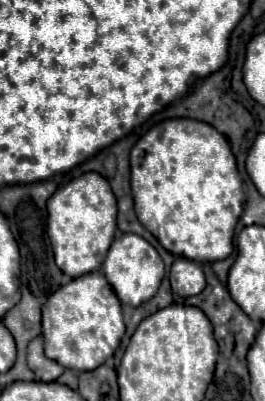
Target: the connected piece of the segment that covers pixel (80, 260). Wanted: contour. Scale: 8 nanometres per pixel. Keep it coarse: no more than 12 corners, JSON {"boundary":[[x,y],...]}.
{"boundary":[[96,172],[48,200],[48,236],[70,278],[102,266],[116,198]]}

